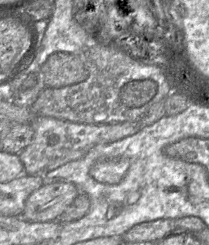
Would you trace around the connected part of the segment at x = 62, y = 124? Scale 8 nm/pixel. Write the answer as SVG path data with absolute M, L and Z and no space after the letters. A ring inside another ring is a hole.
M34 117L31 126L34 130L33 139L18 154L27 175L44 175L48 171L84 157L96 145L121 140L140 130L139 124L135 122L94 125L74 123L53 117Z

